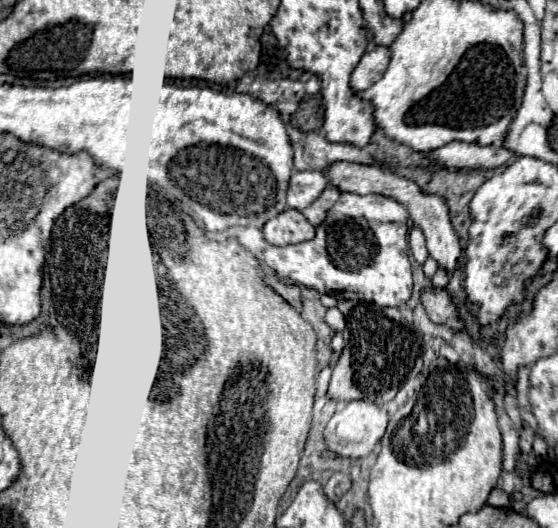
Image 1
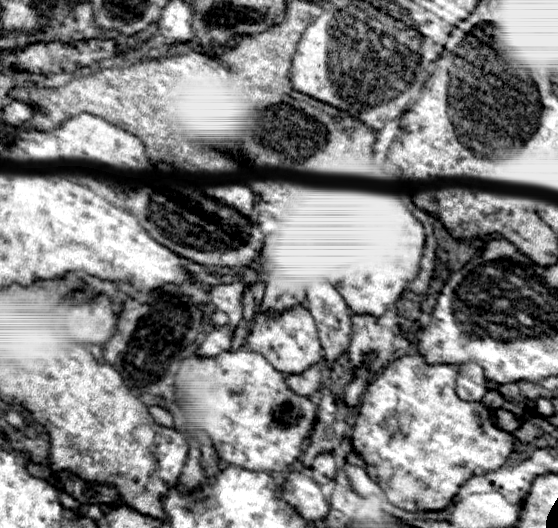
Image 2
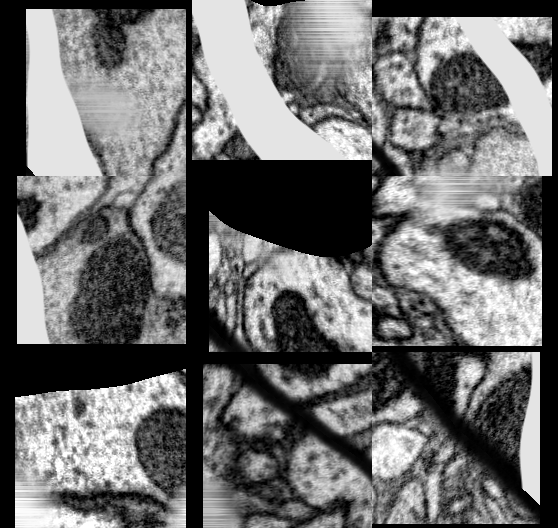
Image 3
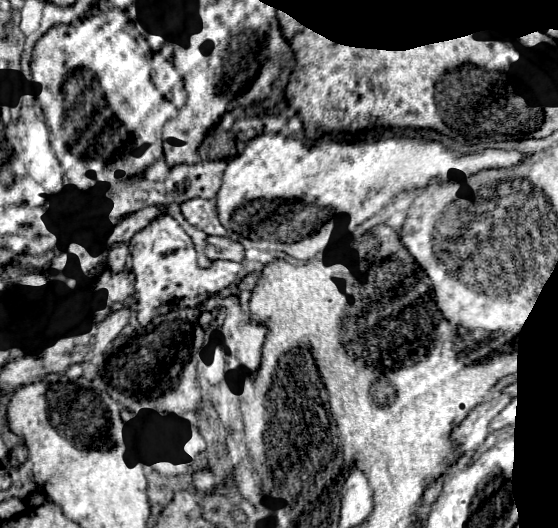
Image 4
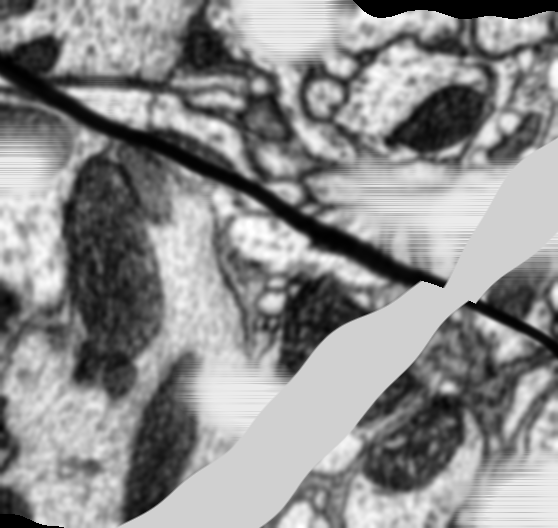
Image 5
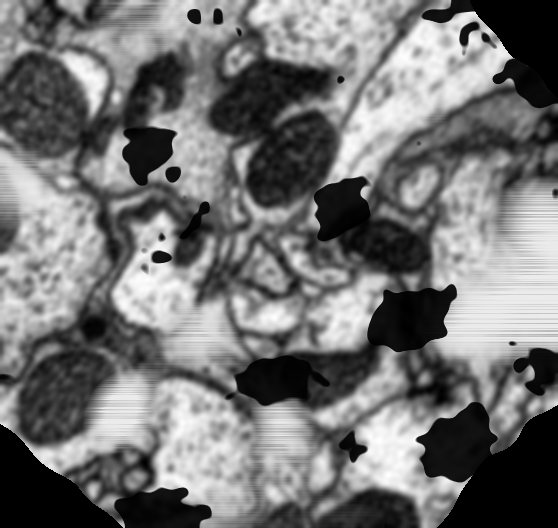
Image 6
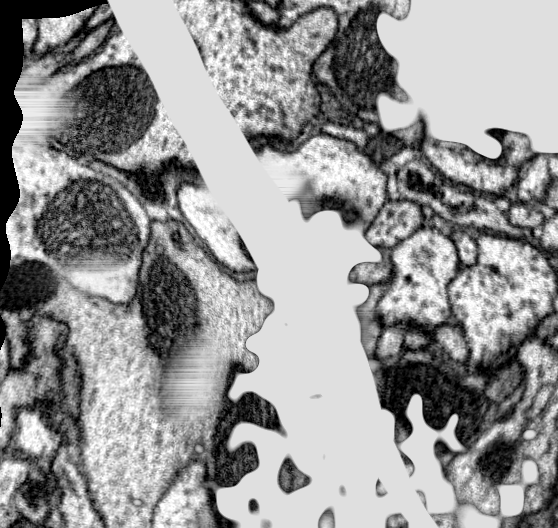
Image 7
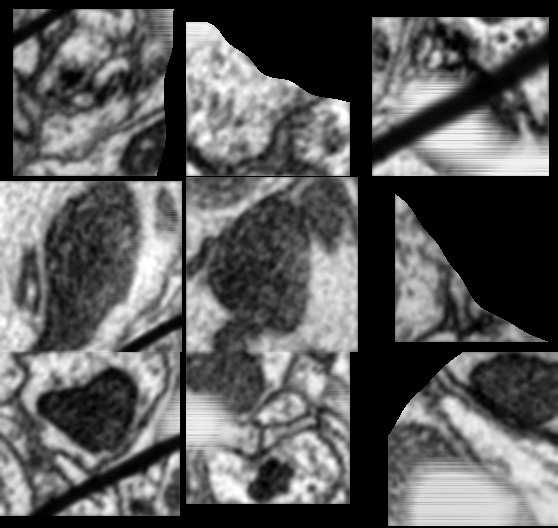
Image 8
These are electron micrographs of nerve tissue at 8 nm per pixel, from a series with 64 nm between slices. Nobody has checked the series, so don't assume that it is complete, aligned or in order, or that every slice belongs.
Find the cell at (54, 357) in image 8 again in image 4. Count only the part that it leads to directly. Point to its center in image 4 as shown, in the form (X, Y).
(78, 77)

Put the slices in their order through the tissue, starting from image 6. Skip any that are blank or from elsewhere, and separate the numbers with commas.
6, 2, 7, 3, 4, 8, 1, 5

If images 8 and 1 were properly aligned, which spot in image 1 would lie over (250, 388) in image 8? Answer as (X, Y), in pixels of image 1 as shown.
(271, 186)

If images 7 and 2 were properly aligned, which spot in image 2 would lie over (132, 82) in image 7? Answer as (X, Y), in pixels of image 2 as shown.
(516, 133)

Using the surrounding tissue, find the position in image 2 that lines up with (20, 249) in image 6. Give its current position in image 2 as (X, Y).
(466, 168)

